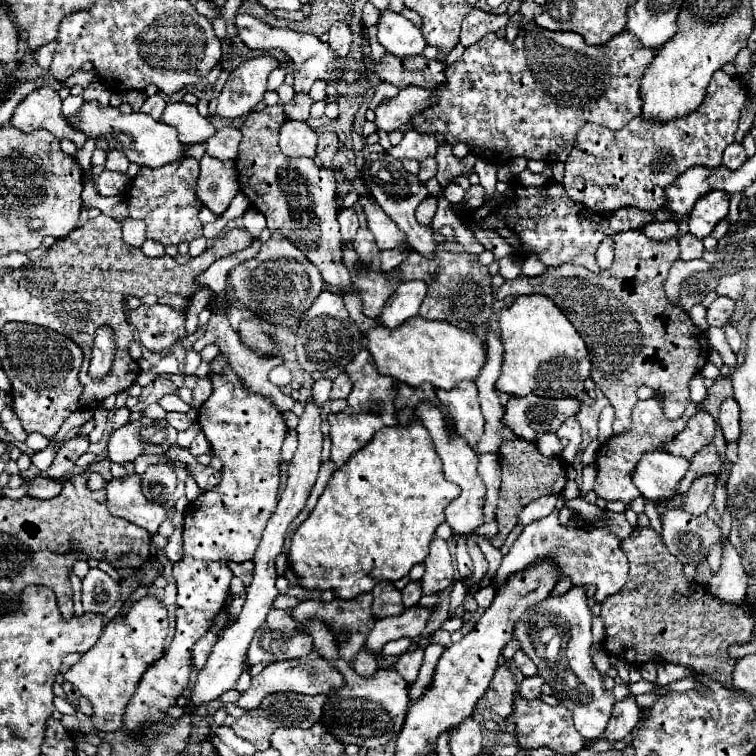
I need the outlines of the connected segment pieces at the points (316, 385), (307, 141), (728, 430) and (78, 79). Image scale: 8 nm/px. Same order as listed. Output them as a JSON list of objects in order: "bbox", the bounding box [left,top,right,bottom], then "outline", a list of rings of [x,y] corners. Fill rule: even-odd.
[{"bbox":[311,378,333,406],"outline":[[[321,378],[321,380],[313,382],[311,392],[313,392],[315,400],[319,400],[321,406],[329,400],[329,392],[331,392],[331,388],[333,388],[333,380],[331,380],[331,378]]]},{"bbox":[279,120,317,158],"outline":[[[287,120],[279,130],[279,148],[289,158],[313,158],[317,146],[315,132],[305,122]]]},{"bbox":[719,398,741,442],"outline":[[[727,398],[721,402],[719,426],[723,428],[727,442],[739,440],[739,434],[741,434],[741,430],[739,430],[739,404],[733,398]]]},{"bbox":[65,69,97,88],"outline":[[[94,69],[84,72],[82,70],[79,70],[75,72],[75,74],[71,75],[67,80],[65,80],[65,84],[68,87],[72,87],[74,85],[81,85],[83,88],[86,88],[93,82],[94,80],[97,79],[97,75]]]}]

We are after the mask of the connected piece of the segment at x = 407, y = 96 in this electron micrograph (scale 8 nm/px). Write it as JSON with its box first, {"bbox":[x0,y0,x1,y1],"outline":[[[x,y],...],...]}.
{"bbox":[375,86,435,132],"outline":[[[419,86],[401,88],[395,98],[387,98],[375,108],[375,126],[385,132],[397,130],[401,124],[409,122],[411,116],[425,110],[435,102],[433,92]]]}

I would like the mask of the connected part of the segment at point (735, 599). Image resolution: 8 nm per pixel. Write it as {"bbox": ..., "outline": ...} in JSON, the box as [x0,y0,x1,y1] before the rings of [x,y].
{"bbox":[707,540,747,604],"outline":[[[725,540],[723,546],[723,558],[721,558],[721,570],[711,576],[707,590],[711,596],[715,596],[721,602],[729,604],[741,604],[747,592],[747,574],[743,570],[739,554],[733,550],[733,546]]]}

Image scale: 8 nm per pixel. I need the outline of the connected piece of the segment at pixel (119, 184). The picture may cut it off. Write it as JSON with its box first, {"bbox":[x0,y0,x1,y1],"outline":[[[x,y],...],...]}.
{"bbox":[97,170,129,196],"outline":[[[103,170],[99,174],[99,178],[97,178],[97,192],[101,196],[117,196],[127,188],[127,184],[129,184],[129,176],[127,174]]]}

